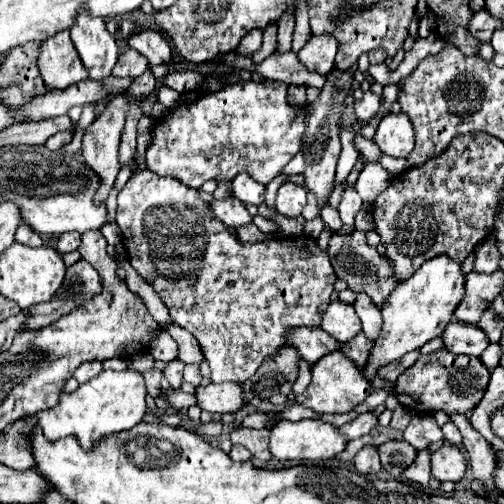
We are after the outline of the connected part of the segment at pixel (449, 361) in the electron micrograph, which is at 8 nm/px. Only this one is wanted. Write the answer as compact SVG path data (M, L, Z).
M438 350L432 354L420 356L398 380L394 388L394 396L398 402L414 412L436 412L444 410L446 414L452 412L468 412L472 410L484 396L484 390L490 380L490 370L480 364L476 356L460 356L448 350Z

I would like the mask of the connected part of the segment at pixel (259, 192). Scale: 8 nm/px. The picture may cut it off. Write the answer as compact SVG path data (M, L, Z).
M240 172L240 176L236 176L236 180L232 180L232 194L242 202L258 206L264 202L264 192L266 192L266 186L256 182L246 172Z

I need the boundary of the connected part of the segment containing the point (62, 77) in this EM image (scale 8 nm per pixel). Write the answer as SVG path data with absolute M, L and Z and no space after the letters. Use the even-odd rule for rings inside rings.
M60 30L40 46L38 68L48 88L68 88L88 78L88 72L70 40L70 30Z

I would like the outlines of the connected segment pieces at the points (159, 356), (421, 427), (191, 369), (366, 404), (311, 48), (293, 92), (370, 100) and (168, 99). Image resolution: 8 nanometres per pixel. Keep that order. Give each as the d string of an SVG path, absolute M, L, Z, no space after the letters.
M160 332L156 338L152 338L152 342L148 344L148 348L150 348L150 354L154 356L154 360L170 362L170 360L174 360L178 356L176 342L166 332Z
M416 416L408 428L404 430L402 438L410 442L416 450L426 450L432 442L442 440L442 430L432 416Z
M188 364L188 366L184 368L184 380L186 380L186 382L190 382L190 384L194 384L194 386L198 386L198 384L202 382L200 368L198 368L196 364Z
M374 390L374 392L370 392L368 394L368 400L364 400L362 404L356 406L356 414L358 412L366 412L366 410L376 410L380 404L384 404L386 396L388 396L386 390Z
M322 34L322 36L312 36L298 52L298 56L308 70L318 74L328 74L334 68L336 52L338 52L338 40L332 34Z
M288 86L288 102L292 106L306 106L306 88L304 86Z
M364 92L364 96L354 102L358 120L370 120L378 112L378 106L380 106L380 98L374 96L372 92Z
M162 86L158 91L157 97L165 109L170 111L178 105L181 94L171 88Z

